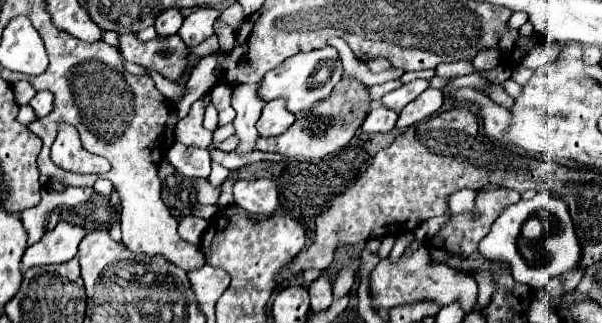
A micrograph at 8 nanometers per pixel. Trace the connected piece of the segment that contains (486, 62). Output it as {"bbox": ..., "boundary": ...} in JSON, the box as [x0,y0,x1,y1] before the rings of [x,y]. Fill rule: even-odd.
{"bbox":[473,50,501,71],"boundary":[[[482,50],[473,59],[473,67],[478,71],[489,71],[500,64],[501,54],[497,50]]]}

